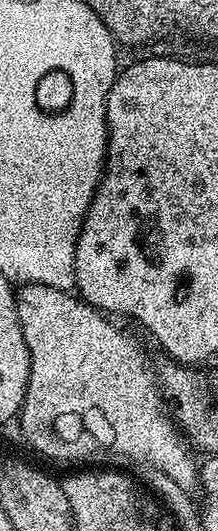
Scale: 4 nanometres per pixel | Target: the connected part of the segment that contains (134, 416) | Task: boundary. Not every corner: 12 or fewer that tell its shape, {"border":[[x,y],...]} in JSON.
{"border":[[23,285],[25,444],[111,449],[181,489],[200,465],[141,343]]}

